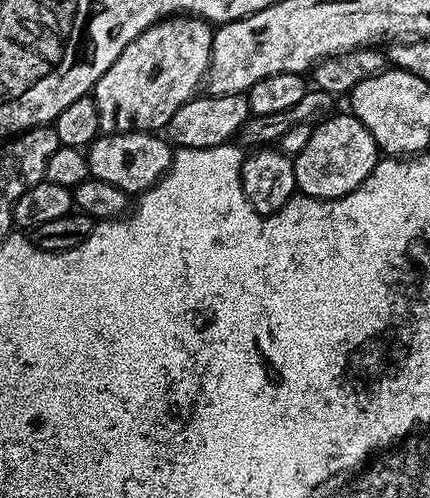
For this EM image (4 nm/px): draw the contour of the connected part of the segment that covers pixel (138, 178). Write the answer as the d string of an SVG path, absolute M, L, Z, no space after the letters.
M144 130L126 134L101 134L87 147L90 175L107 180L107 184L115 184L115 188L130 196L140 196L155 186L168 172L174 153L174 147L160 133Z

